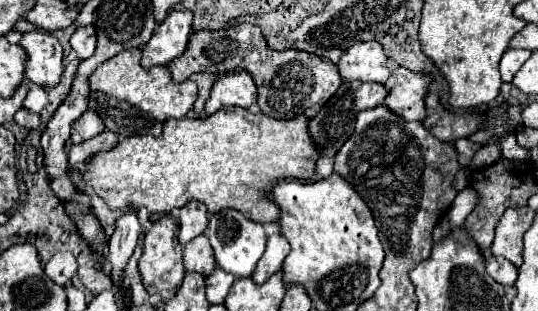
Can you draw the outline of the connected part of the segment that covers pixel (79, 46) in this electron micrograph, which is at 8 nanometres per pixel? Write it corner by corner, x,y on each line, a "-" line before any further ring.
92,25
78,27
74,31
74,35
70,37
70,45
76,51
76,55
78,55
80,61
92,57
94,51
96,51
96,31
94,31
94,27

